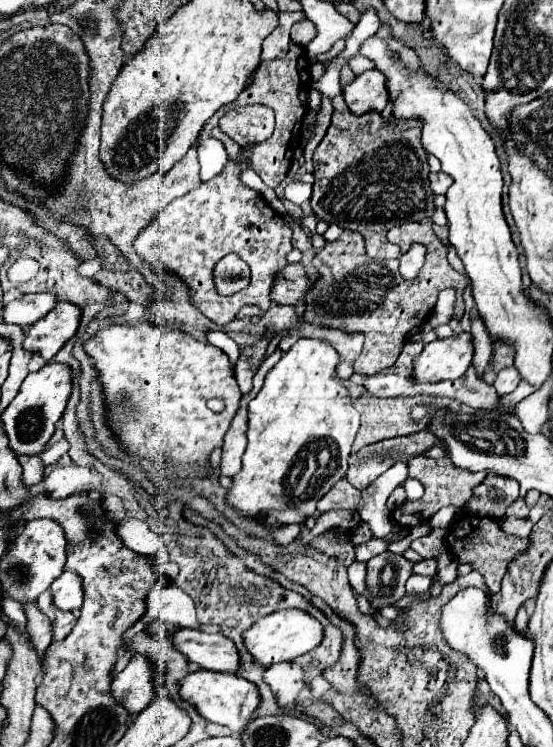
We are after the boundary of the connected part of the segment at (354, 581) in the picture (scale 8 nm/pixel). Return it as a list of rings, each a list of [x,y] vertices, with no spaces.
[[[354,561],[348,569],[348,579],[352,588],[368,599],[370,597],[370,592],[365,580],[366,566],[367,562],[360,563]]]

